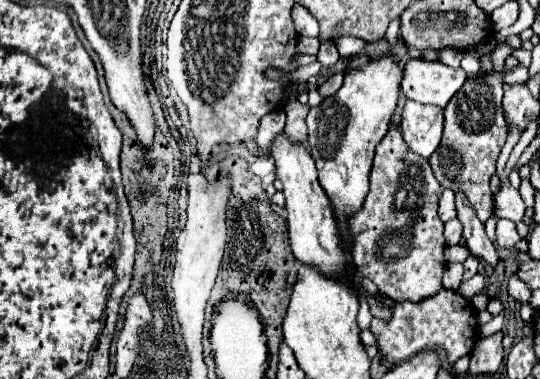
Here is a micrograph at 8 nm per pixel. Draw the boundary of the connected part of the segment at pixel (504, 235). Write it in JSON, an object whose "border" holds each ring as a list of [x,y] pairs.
{"border":[[[498,219],[498,223],[496,223],[496,241],[498,241],[500,247],[506,247],[506,249],[512,249],[520,241],[516,225],[510,219]]]}

